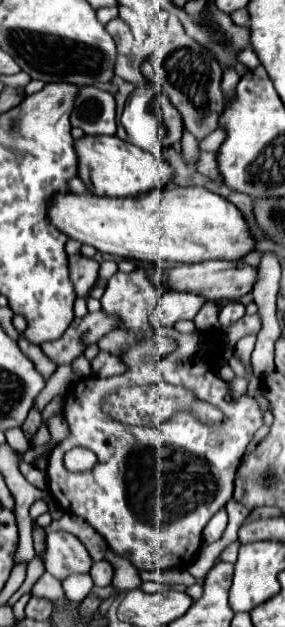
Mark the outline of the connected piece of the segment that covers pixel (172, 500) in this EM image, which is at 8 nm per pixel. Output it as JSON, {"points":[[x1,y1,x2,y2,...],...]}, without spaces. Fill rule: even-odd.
{"points":[[135,268,129,274,117,272,109,278,101,298,103,312,115,316,119,328,133,332,139,342,121,354,127,372,109,378,81,378,69,388,63,414,71,434,53,448,47,466,49,490,63,512,81,516,103,536,117,556,127,558,137,570,183,570,193,562,203,544,203,528,233,496,233,480,245,448,255,440,257,430,263,426,263,412,247,392,237,400,227,400,229,384,215,374,213,366,217,364,221,348,217,348,217,354,209,356,209,348,205,346,205,342,211,340,211,332,195,330,183,334,175,328,153,328,151,310,167,290,169,286,165,282,155,284,145,268],[153,334,177,340,179,348,167,358,159,358,155,364,139,364,145,360,143,356,151,352,151,344,145,342,153,342],[129,382,130,386,142,387,161,382,183,386,193,392,197,400,219,408,223,420,209,426,193,412,183,410,161,426,127,426,115,422,103,414,103,398,117,388,129,386],[75,446,89,448,97,454,97,466,93,470,81,474,65,470,63,456]]}

